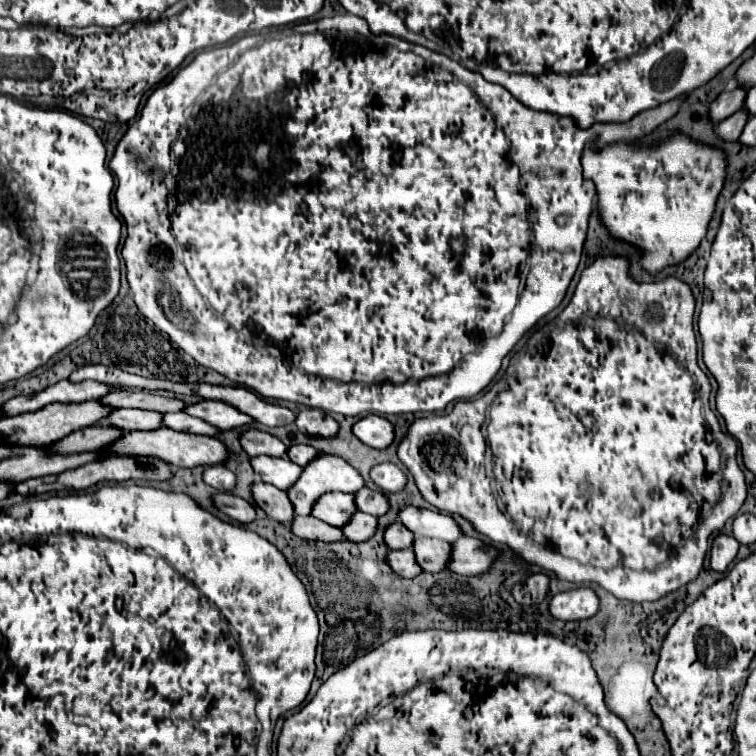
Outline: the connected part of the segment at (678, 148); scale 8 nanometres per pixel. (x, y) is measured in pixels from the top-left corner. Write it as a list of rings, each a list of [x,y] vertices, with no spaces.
[[[675,134],[661,142],[661,146],[653,148],[637,148],[627,142],[619,142],[597,152],[593,144],[589,144],[581,164],[583,176],[591,178],[597,186],[597,204],[603,226],[613,236],[643,248],[643,268],[651,274],[657,274],[665,266],[679,264],[699,246],[711,222],[717,196],[723,188],[723,152],[693,142],[681,134]]]

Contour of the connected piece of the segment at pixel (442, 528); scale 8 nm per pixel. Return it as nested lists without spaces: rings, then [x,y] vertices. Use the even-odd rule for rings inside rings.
[[[405,506],[399,510],[399,520],[415,536],[423,536],[423,538],[431,536],[431,538],[441,538],[447,542],[457,540],[461,536],[457,522],[451,516],[437,510]]]

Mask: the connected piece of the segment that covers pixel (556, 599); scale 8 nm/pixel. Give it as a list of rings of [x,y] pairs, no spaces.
[[[577,588],[569,592],[559,592],[549,602],[549,612],[553,618],[571,622],[571,620],[587,620],[595,616],[599,608],[599,598],[591,588]]]

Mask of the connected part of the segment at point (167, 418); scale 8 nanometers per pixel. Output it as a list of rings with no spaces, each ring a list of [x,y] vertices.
[[[185,412],[175,414],[163,414],[161,426],[177,430],[177,432],[189,432],[189,434],[203,434],[203,436],[215,436],[219,430],[211,428],[211,424],[203,424],[203,420],[195,420],[193,416],[187,416]]]

